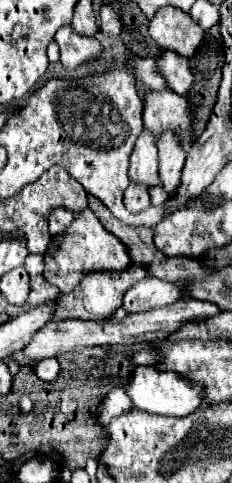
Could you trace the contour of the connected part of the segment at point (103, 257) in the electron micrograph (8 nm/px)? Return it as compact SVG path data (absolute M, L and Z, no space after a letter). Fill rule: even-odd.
M84 209L74 217L72 225L64 233L52 237L48 251L44 253L44 263L46 263L44 277L52 285L56 285L62 293L68 293L74 291L80 279L84 279L84 275L92 271L126 271L130 259L128 259L128 247L124 247L120 239L116 239L110 231L104 229L98 217L90 209Z

